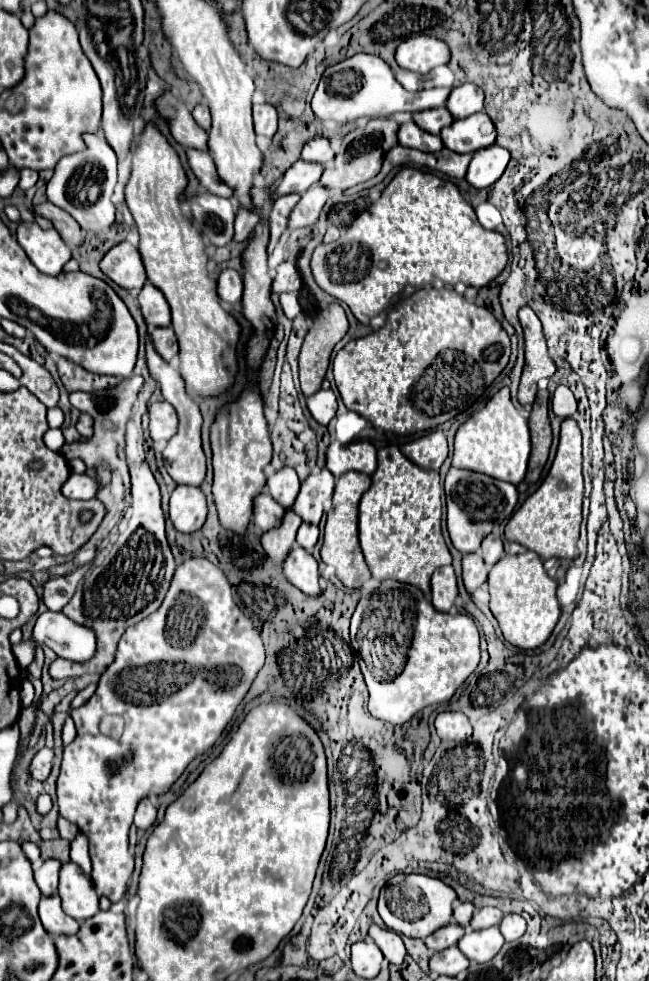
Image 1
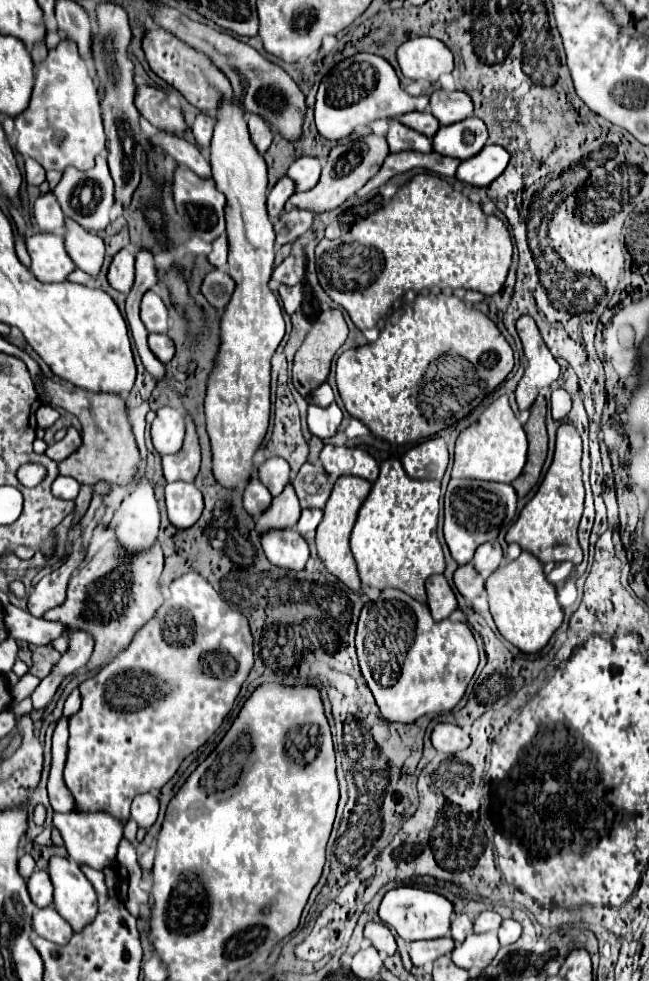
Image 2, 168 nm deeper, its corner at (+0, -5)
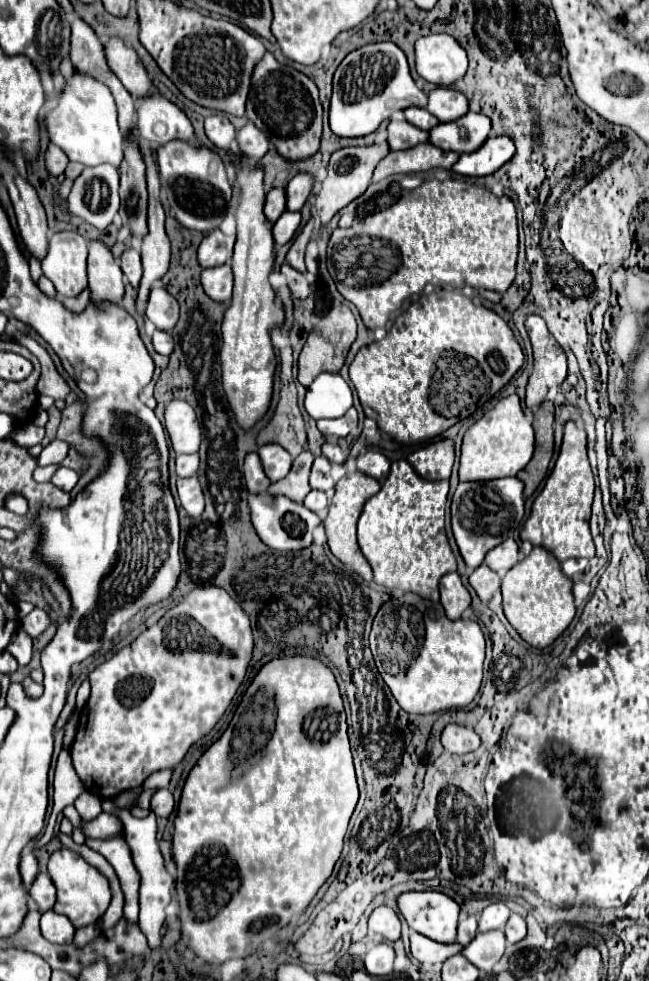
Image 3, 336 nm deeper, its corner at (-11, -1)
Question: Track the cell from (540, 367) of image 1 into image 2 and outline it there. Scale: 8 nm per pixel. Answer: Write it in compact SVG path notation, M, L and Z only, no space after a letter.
M520 317L516 321L516 331L522 341L524 355L528 359L528 367L516 389L516 403L520 411L526 411L532 407L538 391L542 387L550 387L558 379L560 365L556 363L548 347L542 343L540 331L532 317Z

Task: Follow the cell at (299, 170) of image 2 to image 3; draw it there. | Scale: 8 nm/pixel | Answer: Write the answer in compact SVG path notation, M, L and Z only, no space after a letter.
M299 173L287 185L287 211L299 211L311 197L315 177L311 173Z

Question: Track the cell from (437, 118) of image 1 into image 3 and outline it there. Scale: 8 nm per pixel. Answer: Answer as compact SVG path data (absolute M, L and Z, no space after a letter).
M409 107L405 109L405 119L409 123L413 123L415 127L423 129L423 131L431 131L433 127L439 125L439 119L435 119L433 115L429 115L427 109L419 109L419 107Z

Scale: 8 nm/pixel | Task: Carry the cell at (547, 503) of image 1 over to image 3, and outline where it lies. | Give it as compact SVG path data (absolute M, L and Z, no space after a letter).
M567 421L559 459L543 491L533 501L531 515L527 517L521 529L521 539L531 541L533 545L545 547L559 561L565 561L569 557L593 559L595 545L589 531L593 491L595 491L595 483L593 483L593 471L587 459L587 433L585 429L579 429L573 421Z

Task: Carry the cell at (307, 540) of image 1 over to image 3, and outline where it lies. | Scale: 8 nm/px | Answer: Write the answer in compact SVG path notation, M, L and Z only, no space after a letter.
M311 491L311 493L305 497L303 505L305 505L307 509L315 511L315 513L321 513L321 511L325 511L325 509L329 507L329 499L327 499L327 495L325 495L323 491Z

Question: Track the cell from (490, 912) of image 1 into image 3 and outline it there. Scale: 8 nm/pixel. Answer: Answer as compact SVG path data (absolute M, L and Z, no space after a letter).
M493 903L483 909L479 915L479 931L491 931L491 929L503 929L511 911L505 903Z

